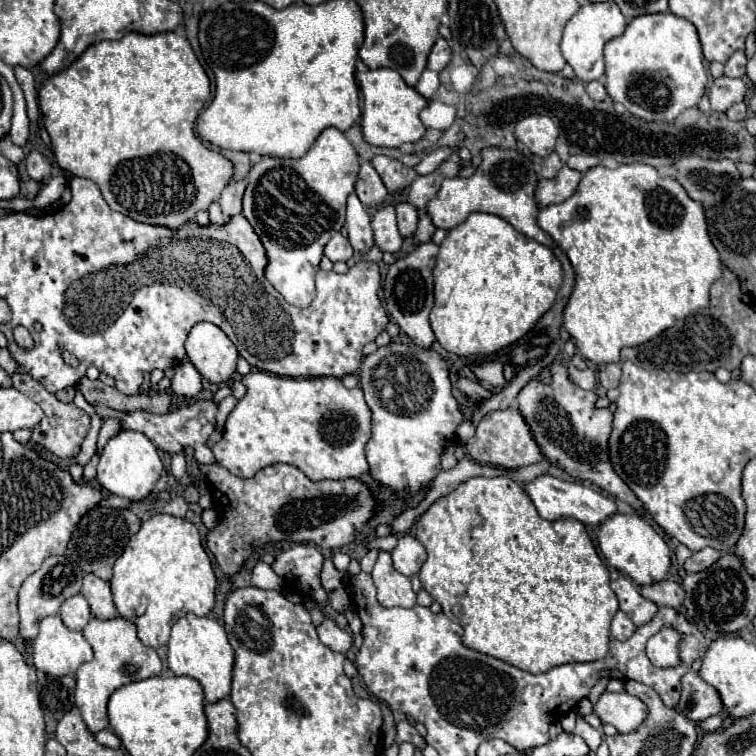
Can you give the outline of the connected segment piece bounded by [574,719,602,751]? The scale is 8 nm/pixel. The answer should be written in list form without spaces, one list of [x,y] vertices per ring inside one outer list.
[[[578,719],[576,727],[574,727],[574,733],[580,735],[580,737],[588,743],[588,747],[590,747],[592,751],[596,751],[598,745],[602,743],[602,733],[600,733],[598,729],[592,729],[592,727],[590,727],[586,721],[582,721],[582,719]]]

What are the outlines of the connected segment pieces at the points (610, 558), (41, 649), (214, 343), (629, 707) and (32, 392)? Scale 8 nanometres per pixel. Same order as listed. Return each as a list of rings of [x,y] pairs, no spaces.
[[[614,513],[606,517],[598,527],[598,547],[606,557],[608,565],[616,567],[624,575],[632,577],[638,585],[650,585],[662,581],[670,569],[670,549],[660,533],[646,523],[638,513],[622,515]]]
[[[58,615],[40,621],[40,633],[32,649],[34,667],[52,677],[74,675],[76,669],[92,659],[92,647],[80,631],[68,629]]]
[[[198,323],[186,339],[186,355],[198,373],[218,385],[232,379],[236,373],[238,349],[226,333],[212,323]]]
[[[604,691],[600,699],[594,703],[594,713],[600,717],[602,723],[614,725],[620,733],[630,733],[640,725],[640,721],[644,721],[648,709],[638,697],[632,697],[626,691]]]
[[[16,373],[12,375],[12,381],[14,381],[14,387],[18,391],[22,391],[24,395],[28,395],[32,401],[36,401],[42,411],[44,411],[44,419],[34,427],[32,431],[32,441],[34,443],[40,443],[44,445],[48,451],[52,451],[54,455],[58,457],[74,457],[78,455],[80,451],[80,443],[84,441],[86,433],[88,433],[88,427],[90,427],[90,417],[78,409],[74,403],[62,403],[58,401],[52,393],[48,393],[36,379],[32,379],[28,373]]]

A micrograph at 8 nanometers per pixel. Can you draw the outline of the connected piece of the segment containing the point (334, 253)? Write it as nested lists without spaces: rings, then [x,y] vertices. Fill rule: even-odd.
[[[334,233],[324,249],[324,255],[334,263],[334,261],[348,261],[354,255],[354,251],[342,233]]]

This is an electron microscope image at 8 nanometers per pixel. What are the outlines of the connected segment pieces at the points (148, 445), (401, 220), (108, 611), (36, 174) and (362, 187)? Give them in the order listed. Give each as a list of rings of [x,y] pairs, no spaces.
[[[122,429],[114,437],[110,437],[108,443],[104,445],[104,451],[98,463],[96,481],[118,497],[142,499],[152,493],[154,483],[160,477],[160,471],[162,471],[162,461],[160,461],[160,455],[154,443],[144,433]]]
[[[402,201],[396,205],[396,213],[398,213],[398,229],[402,237],[410,237],[418,223],[418,209],[408,201]]]
[[[94,573],[84,575],[84,583],[82,583],[82,591],[80,591],[90,607],[92,607],[92,615],[100,617],[100,619],[112,619],[118,615],[114,601],[112,601],[112,591],[110,591],[110,583],[96,577]]]
[[[32,149],[30,155],[26,157],[26,171],[37,182],[42,182],[44,177],[50,175],[50,165],[38,149]]]
[[[364,161],[360,165],[360,173],[358,173],[358,181],[356,181],[358,199],[366,207],[378,207],[378,205],[382,205],[386,193],[388,193],[386,185],[382,183],[380,175],[376,173],[376,169],[368,161]]]

